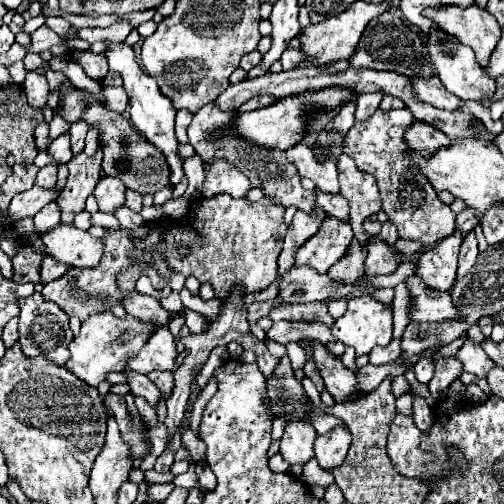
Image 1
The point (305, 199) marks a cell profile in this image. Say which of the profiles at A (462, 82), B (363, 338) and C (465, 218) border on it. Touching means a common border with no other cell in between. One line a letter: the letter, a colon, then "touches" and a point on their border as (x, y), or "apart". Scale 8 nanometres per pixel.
A: apart
B: apart
C: apart

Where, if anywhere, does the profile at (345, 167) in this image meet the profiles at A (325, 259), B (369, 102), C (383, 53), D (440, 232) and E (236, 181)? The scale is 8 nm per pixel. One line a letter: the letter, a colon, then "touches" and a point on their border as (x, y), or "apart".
A: touches (350, 228)
B: apart
C: apart
D: touches (365, 172)
E: apart

